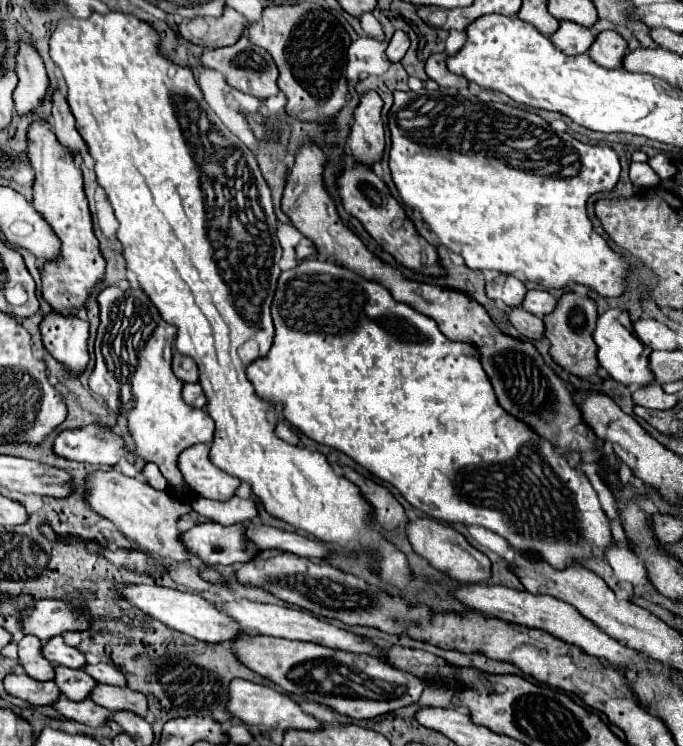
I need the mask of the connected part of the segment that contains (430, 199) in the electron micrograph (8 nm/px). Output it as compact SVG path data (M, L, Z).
M439 88L439 90L419 90L419 92L395 92L393 94L395 102L389 110L389 132L391 132L391 150L389 150L389 168L391 168L391 176L393 182L399 190L399 196L403 200L405 206L415 208L421 214L421 220L425 224L429 224L429 228L435 232L435 236L441 240L441 244L445 248L449 248L451 252L463 256L465 264L473 270L495 270L495 272L505 272L505 274L513 274L521 280L531 280L537 282L545 288L565 288L569 280L585 284L593 290L597 290L601 296L621 296L625 290L625 270L627 264L623 262L623 258L619 254L615 254L607 242L603 238L599 238L599 234L593 230L589 218L587 218L587 210L585 204L589 200L591 194L601 192L601 190L611 190L621 174L621 166L619 166L619 158L617 154L609 148L609 146L589 146L583 144L579 140L575 140L573 144L573 136L567 132L557 132L551 128L551 124L547 124L541 116L537 116L535 112L529 112L527 108L521 106L509 106L509 104L501 104L501 102L481 102L477 96L467 94L467 92L459 92L453 88Z

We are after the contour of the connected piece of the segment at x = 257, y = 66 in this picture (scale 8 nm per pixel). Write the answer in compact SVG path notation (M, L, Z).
M245 34L231 46L225 48L203 48L203 54L199 56L199 62L205 68L217 70L225 76L227 84L243 94L251 94L259 100L267 100L271 96L277 96L281 90L277 88L277 66L271 58L271 54L259 46L255 46Z

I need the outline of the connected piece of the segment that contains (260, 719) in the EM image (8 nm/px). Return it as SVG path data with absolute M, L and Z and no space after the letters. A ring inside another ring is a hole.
M243 678L231 680L229 694L227 694L227 712L233 714L235 718L239 718L241 722L245 722L247 726L265 726L265 728L281 728L281 730L289 730L289 728L315 730L321 726L321 722L317 722L313 716L305 714L299 708L299 704L293 702L289 696L285 696L273 688L243 680Z

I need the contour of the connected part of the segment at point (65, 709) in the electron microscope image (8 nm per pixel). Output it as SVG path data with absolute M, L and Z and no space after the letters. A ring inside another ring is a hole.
M59 696L59 700L55 700L51 704L57 712L61 712L65 718L69 720L77 720L77 722L83 722L91 728L97 728L97 726L103 726L103 722L107 720L107 710L97 706L93 700L85 698L81 702L73 702L69 698L63 698Z

